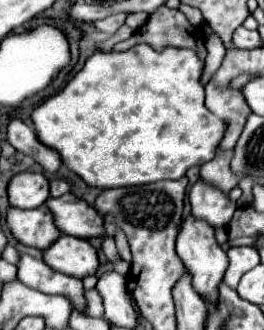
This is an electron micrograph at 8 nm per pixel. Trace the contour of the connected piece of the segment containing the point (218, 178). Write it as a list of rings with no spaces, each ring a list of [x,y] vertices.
[[[217,149],[217,157],[201,167],[201,177],[209,183],[217,183],[217,187],[229,193],[233,187],[237,187],[237,175],[231,171],[229,165],[231,159],[233,159],[233,149],[229,151]]]

